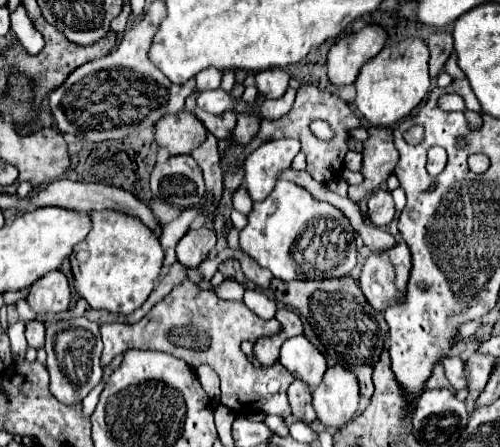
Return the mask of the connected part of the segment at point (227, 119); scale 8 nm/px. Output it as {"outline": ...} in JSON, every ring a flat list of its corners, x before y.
{"outline":[[195,109,195,115,197,115,197,119,203,121,203,125,207,127,207,131,211,131,217,139,229,137,231,135,229,131,235,129,237,115,233,111,225,111,225,115,219,117,219,115,209,115,209,113,201,111,201,109]]}

